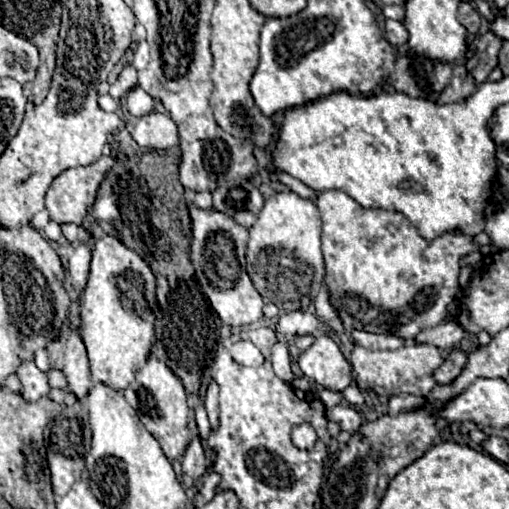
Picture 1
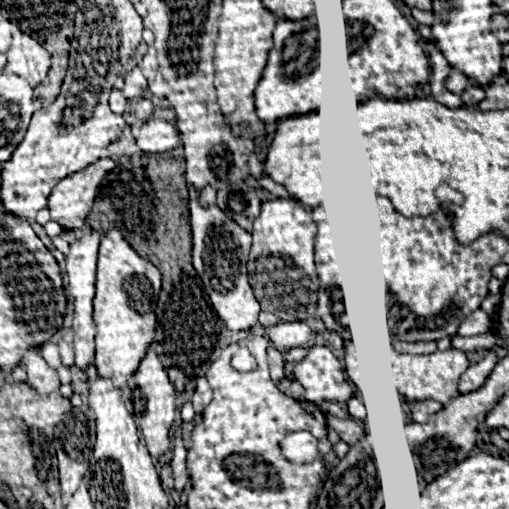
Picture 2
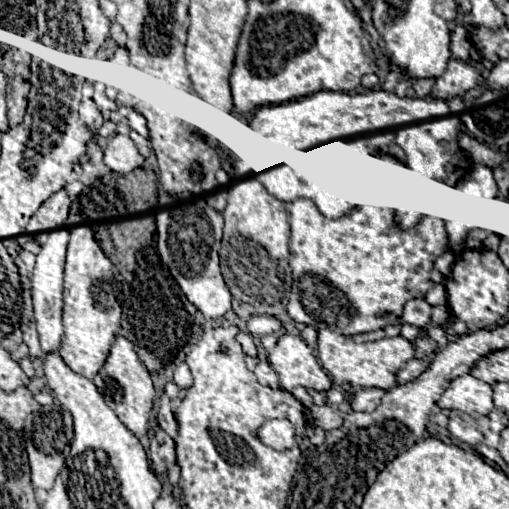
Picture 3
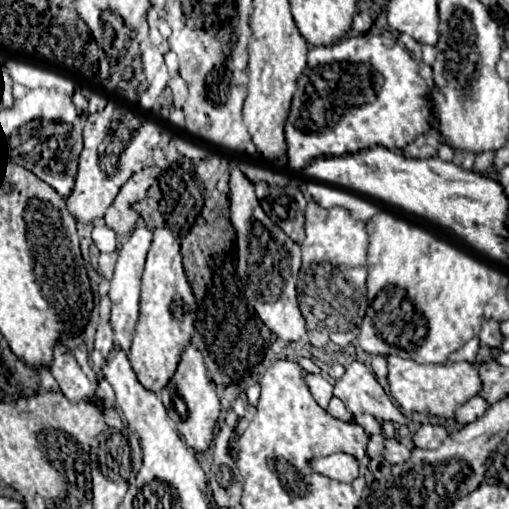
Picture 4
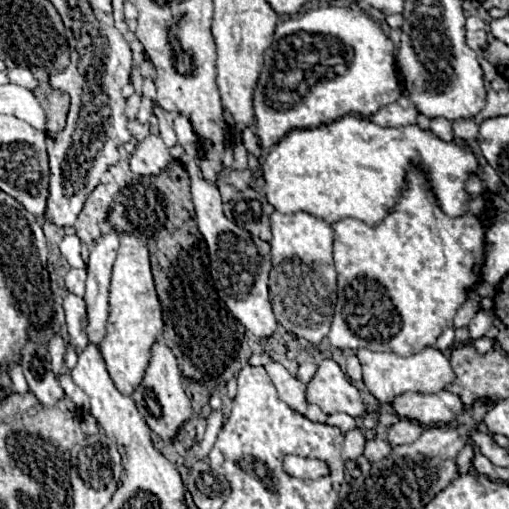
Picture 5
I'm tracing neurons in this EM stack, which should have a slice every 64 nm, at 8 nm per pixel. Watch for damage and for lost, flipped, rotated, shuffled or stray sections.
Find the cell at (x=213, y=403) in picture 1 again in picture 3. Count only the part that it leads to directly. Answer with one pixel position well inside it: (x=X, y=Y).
(x=183, y=378)

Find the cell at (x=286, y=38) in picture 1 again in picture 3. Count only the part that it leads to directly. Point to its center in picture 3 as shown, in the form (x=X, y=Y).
(x=282, y=61)

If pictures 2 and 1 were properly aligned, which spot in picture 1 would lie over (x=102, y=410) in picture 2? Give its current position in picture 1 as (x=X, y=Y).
(x=99, y=406)

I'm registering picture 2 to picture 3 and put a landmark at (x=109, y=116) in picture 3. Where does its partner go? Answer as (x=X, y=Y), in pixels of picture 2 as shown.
(x=141, y=100)

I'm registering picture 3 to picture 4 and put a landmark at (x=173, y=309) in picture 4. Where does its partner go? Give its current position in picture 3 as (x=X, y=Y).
(x=97, y=294)

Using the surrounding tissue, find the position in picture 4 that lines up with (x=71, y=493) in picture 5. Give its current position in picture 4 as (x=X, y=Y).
(x=89, y=485)

